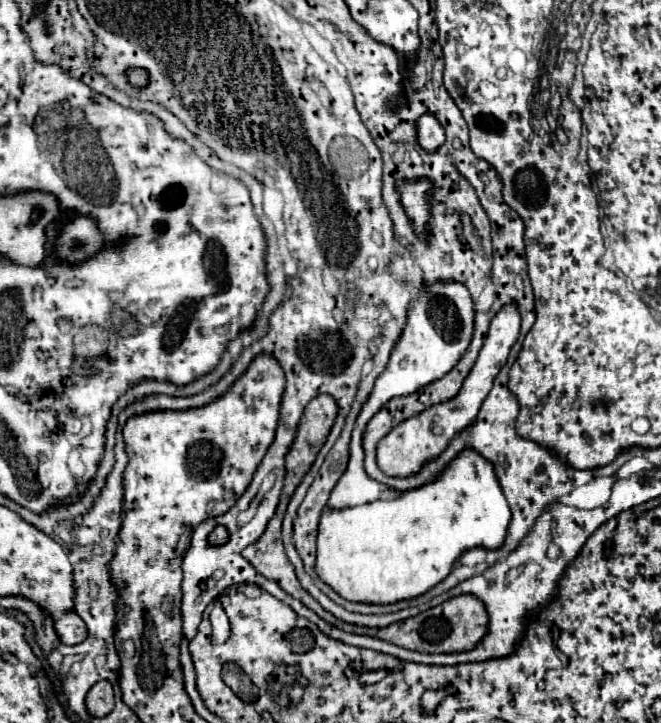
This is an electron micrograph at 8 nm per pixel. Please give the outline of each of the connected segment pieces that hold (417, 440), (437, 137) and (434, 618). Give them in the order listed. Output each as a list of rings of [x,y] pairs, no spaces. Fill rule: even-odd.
[[[508,304],[492,318],[488,336],[486,336],[484,346],[480,350],[480,356],[478,356],[474,368],[470,370],[470,376],[466,378],[466,384],[462,384],[462,390],[458,392],[458,396],[454,396],[454,400],[436,404],[434,408],[428,408],[426,412],[422,412],[416,418],[404,420],[388,436],[384,436],[380,440],[380,444],[378,444],[378,466],[386,476],[408,478],[408,476],[418,474],[424,464],[436,460],[448,448],[448,444],[458,436],[458,432],[476,424],[476,416],[480,412],[480,406],[486,400],[486,396],[490,394],[494,378],[498,376],[500,368],[506,364],[508,354],[518,340],[518,332],[520,332],[518,310],[514,308],[514,304]]]
[[[426,114],[420,118],[418,122],[418,142],[424,150],[434,152],[442,142],[444,142],[444,132],[442,126],[438,124],[438,120],[434,120],[434,116]]]
[[[458,596],[446,600],[444,604],[420,612],[414,618],[396,622],[388,626],[388,634],[380,634],[380,640],[392,642],[396,646],[424,652],[424,654],[458,654],[474,650],[482,638],[488,634],[488,610],[476,596]]]

